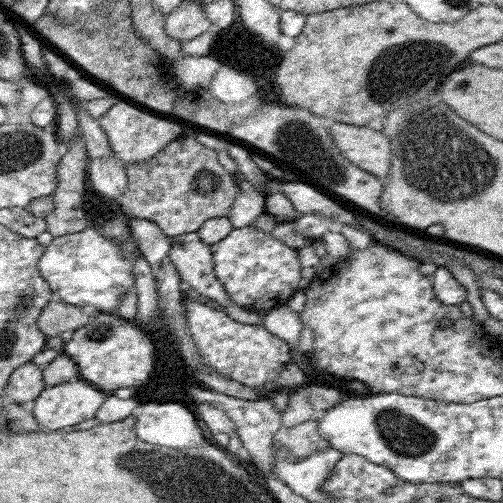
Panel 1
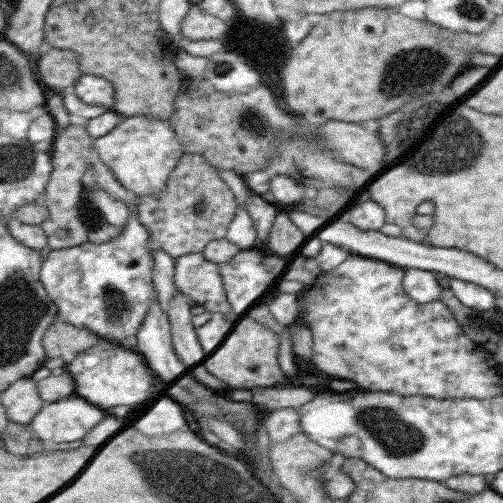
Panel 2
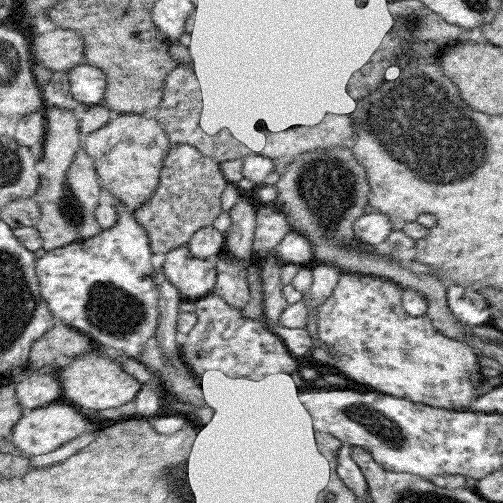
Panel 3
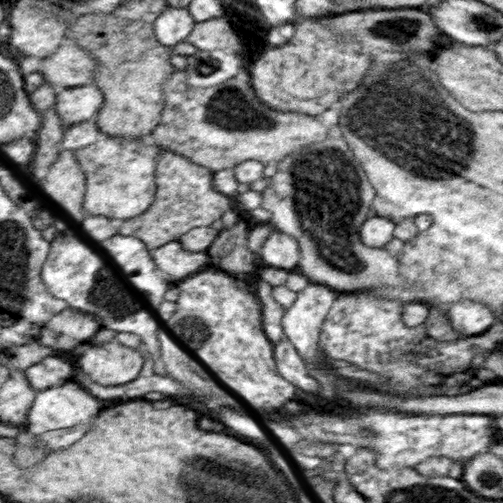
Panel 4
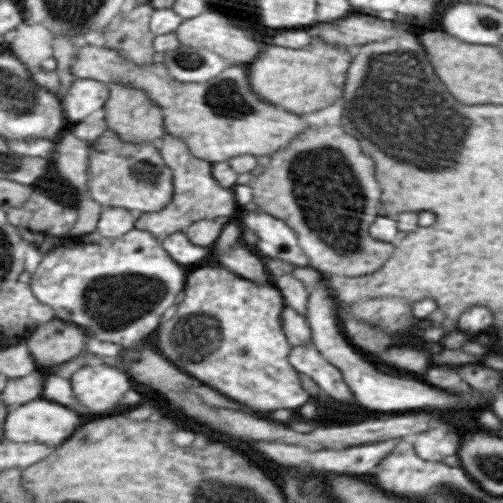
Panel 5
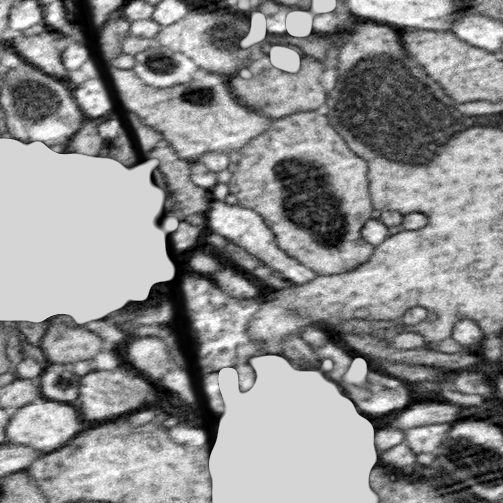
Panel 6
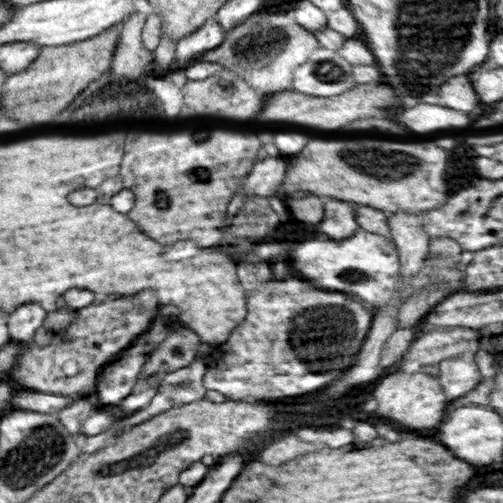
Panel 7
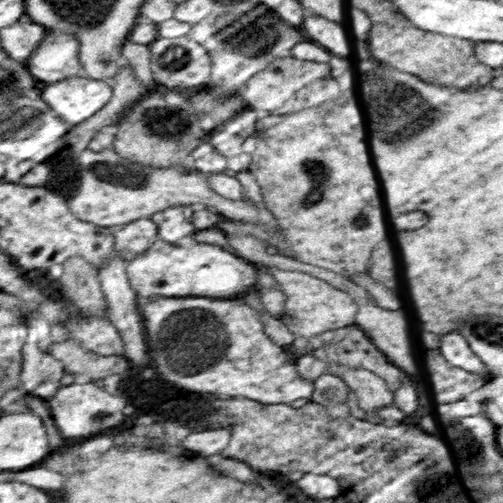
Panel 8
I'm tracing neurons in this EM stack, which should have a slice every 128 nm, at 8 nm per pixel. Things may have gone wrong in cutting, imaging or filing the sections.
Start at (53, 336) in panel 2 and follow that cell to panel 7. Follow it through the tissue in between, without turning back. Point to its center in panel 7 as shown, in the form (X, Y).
(437, 344)

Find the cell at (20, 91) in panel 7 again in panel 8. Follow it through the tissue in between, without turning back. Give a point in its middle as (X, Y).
(448, 60)

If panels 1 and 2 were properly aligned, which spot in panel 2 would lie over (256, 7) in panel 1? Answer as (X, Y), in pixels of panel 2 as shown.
(265, 7)

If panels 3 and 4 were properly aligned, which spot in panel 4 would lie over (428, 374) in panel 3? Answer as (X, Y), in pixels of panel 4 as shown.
(427, 377)

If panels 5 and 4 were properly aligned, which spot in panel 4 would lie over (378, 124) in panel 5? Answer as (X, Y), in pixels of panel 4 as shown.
(374, 125)

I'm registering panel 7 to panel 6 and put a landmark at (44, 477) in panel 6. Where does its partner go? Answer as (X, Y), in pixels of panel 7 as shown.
(462, 478)

